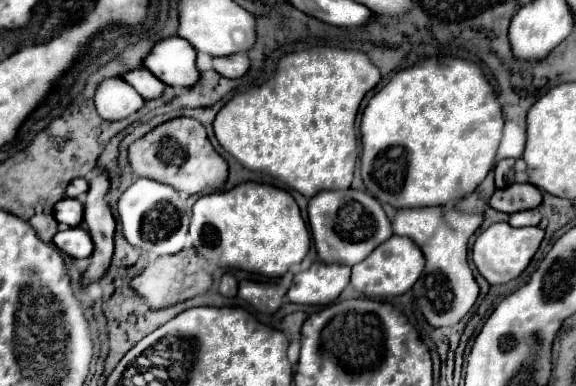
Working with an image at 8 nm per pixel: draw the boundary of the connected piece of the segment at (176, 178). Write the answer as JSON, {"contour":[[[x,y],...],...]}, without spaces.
{"contour":[[[176,117],[154,127],[150,133],[130,145],[128,159],[136,175],[168,183],[186,197],[204,193],[206,189],[216,191],[228,177],[226,161],[214,151],[206,137],[204,125],[192,117]]]}

